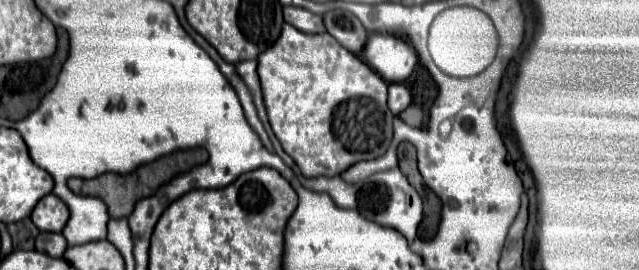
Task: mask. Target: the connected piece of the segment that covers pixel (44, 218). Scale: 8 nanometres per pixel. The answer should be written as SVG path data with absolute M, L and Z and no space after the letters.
M54 194L44 196L32 212L32 220L42 232L62 232L68 218L68 206Z

